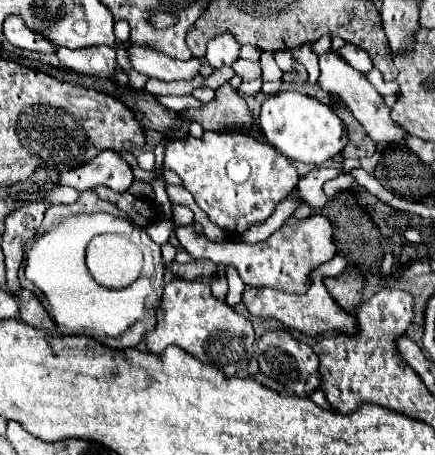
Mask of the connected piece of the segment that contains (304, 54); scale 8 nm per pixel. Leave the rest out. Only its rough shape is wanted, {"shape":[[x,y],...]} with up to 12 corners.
{"shape":[[312,44],[290,50],[294,60],[306,68],[308,82],[316,82],[318,56]]}

